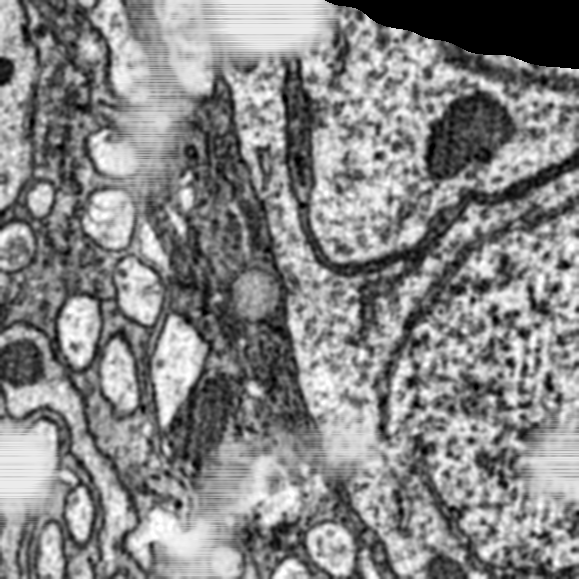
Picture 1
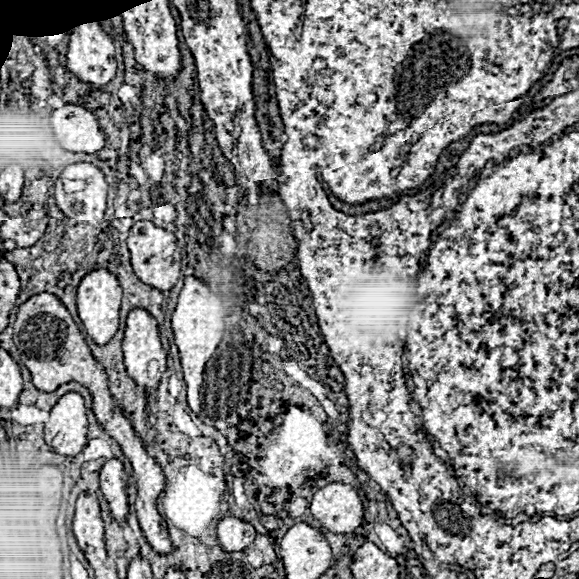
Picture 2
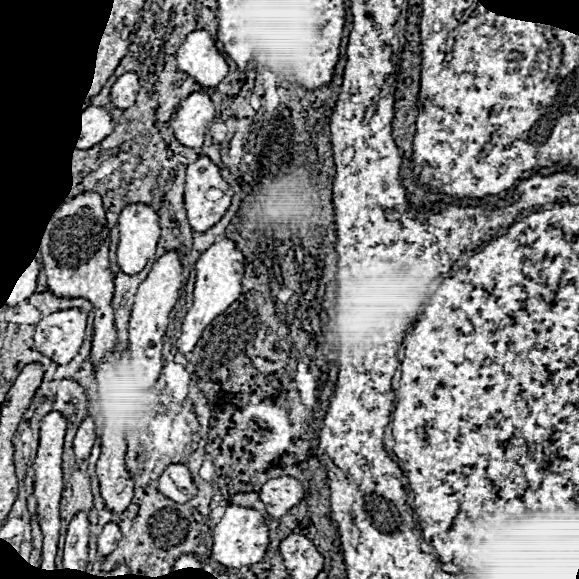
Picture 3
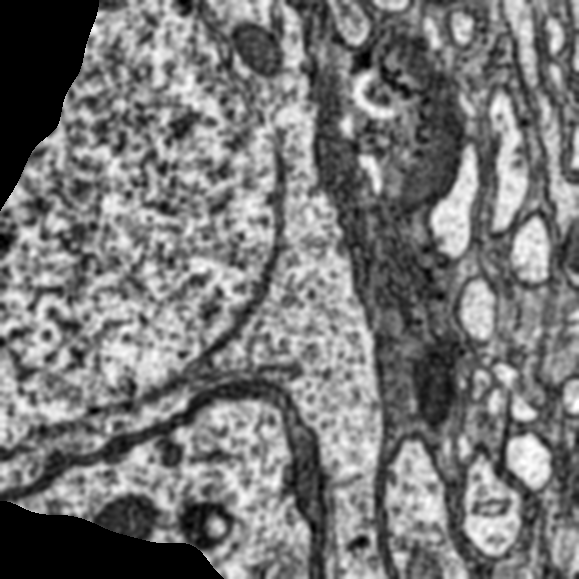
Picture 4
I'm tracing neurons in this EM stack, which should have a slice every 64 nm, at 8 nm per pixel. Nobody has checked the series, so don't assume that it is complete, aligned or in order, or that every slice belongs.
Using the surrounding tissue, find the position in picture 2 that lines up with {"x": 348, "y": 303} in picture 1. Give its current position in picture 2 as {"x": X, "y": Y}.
{"x": 364, "y": 248}

